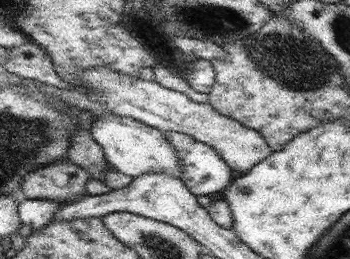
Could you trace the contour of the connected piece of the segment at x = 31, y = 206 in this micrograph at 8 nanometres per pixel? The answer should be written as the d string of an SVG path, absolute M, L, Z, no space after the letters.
M28 199L20 205L22 223L36 229L46 229L54 219L56 213L72 201L50 201L50 199Z

